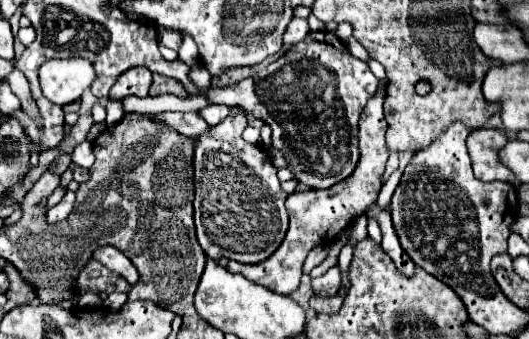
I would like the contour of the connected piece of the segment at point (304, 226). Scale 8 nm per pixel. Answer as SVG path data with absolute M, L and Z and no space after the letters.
M379 83L376 94L371 97L361 112L358 126L358 142L359 142L359 162L357 168L353 170L353 174L341 182L337 182L337 186L331 186L327 190L299 190L293 192L285 206L289 212L289 230L285 234L285 240L281 242L281 246L265 260L259 264L239 264L239 262L229 262L227 270L229 272L239 272L243 274L247 280L261 284L265 288L271 288L277 294L289 294L299 286L299 280L303 276L301 268L303 262L307 258L307 254L319 244L319 246L327 246L333 244L333 240L339 238L339 234L343 230L347 230L357 216L361 216L371 204L377 202L379 190L383 186L383 172L385 172L385 164L387 164L387 156L389 150L385 146L385 134L388 123L385 120L383 104L386 97L386 88Z

